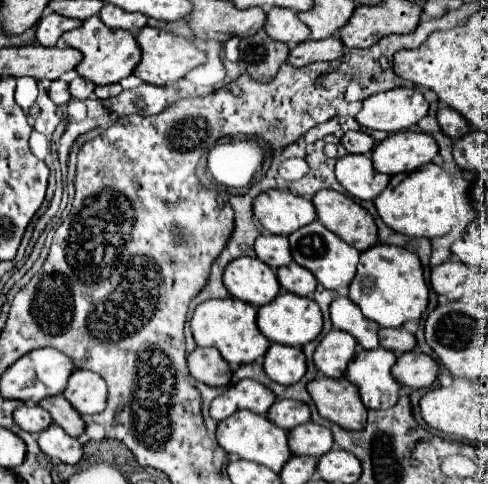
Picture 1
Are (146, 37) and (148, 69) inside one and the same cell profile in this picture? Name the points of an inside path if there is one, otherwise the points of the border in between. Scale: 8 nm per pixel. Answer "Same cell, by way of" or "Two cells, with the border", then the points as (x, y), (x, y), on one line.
Same cell, by way of (153, 53)

